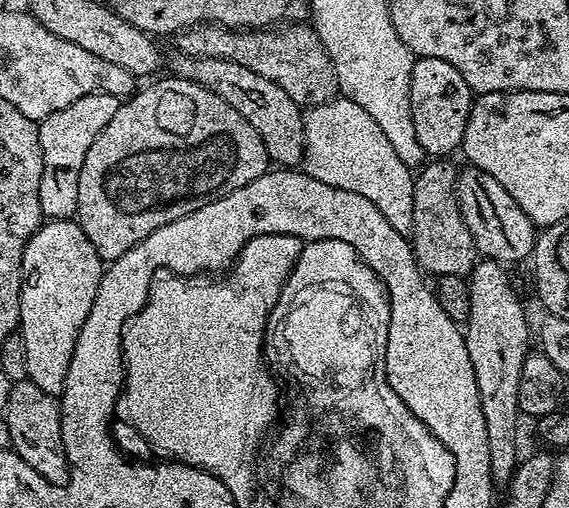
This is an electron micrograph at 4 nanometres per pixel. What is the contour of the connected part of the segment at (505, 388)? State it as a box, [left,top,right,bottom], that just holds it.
[464,260,531,483]

